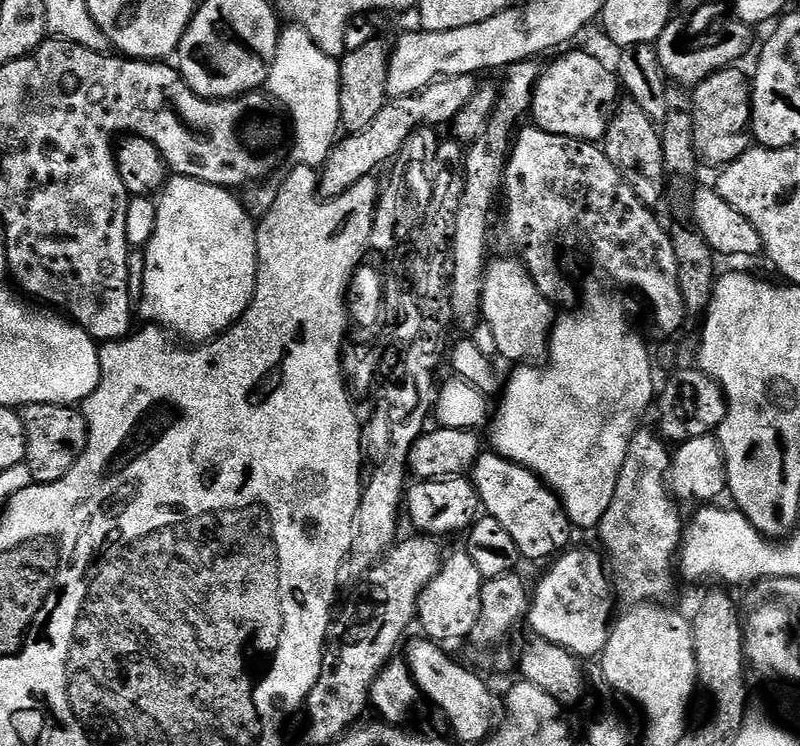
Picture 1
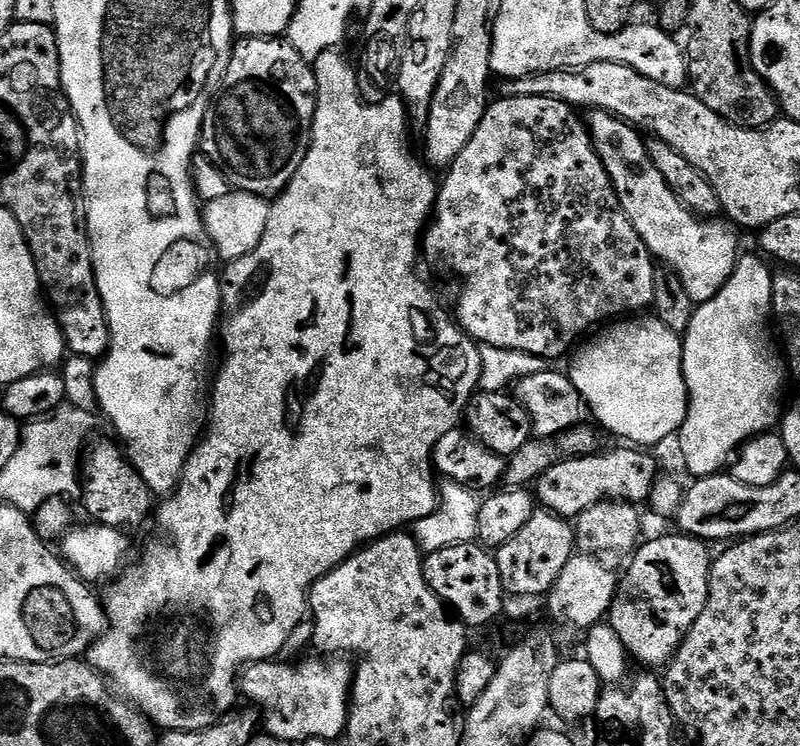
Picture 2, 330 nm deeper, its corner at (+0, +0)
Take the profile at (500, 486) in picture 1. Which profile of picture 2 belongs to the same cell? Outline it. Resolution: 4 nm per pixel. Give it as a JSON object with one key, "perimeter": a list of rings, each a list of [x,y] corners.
{"perimeter":[[[620,446],[617,452],[607,452],[601,450],[594,456],[579,456],[573,460],[563,460],[554,466],[550,466],[550,470],[542,473],[539,480],[534,485],[534,496],[537,501],[547,511],[555,512],[558,516],[565,518],[575,518],[583,514],[586,510],[590,510],[590,506],[601,502],[616,501],[627,502],[639,505],[640,500],[647,501],[652,494],[652,484],[658,479],[658,471],[656,472],[656,460],[652,456],[647,456],[647,451],[637,450],[632,446]]]}

